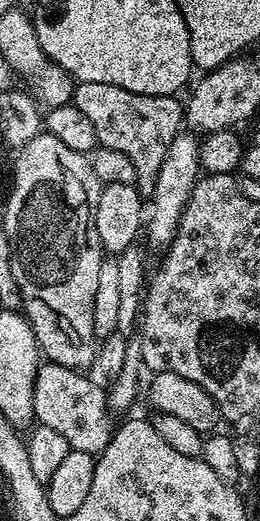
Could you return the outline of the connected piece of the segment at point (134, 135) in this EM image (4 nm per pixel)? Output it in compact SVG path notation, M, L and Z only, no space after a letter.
M122 91L119 98L103 98L99 102L99 114L89 113L89 120L97 132L99 146L113 152L125 152L135 165L135 180L140 194L151 196L155 191L157 174L161 172L161 160L169 152L169 144L181 132L181 102L178 97L149 96L137 92Z

